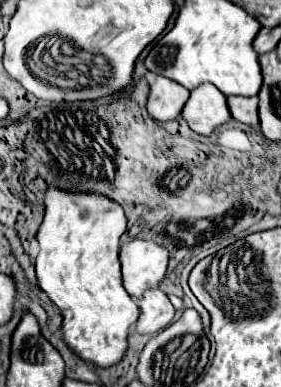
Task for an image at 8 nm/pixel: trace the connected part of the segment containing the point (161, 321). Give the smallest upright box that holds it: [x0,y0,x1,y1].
[135,288,175,334]

